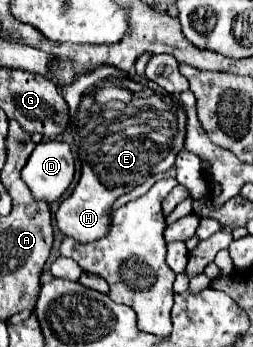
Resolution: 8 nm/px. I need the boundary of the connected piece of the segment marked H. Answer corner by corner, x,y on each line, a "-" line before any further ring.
81,160
81,162
83,162
81,180
79,180
77,188
73,190
73,194
61,202
61,206
57,210
57,226
59,226
61,234
71,236
81,244
87,244
87,242
99,240
101,236
107,234
107,230
111,226
109,208
121,194
127,194
127,184
119,184
119,188
107,188
107,184
103,184
103,180
99,180
99,176
95,176
95,172
91,172
91,164
87,164
87,160

